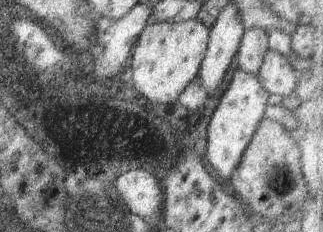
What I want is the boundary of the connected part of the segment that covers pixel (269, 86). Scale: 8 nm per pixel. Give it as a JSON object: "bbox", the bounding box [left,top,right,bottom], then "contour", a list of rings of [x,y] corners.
{"bbox":[257,49,297,102],"contour":[[[269,49],[257,73],[257,80],[270,95],[282,95],[287,102],[293,102],[297,74],[295,65],[290,64],[277,51]]]}

